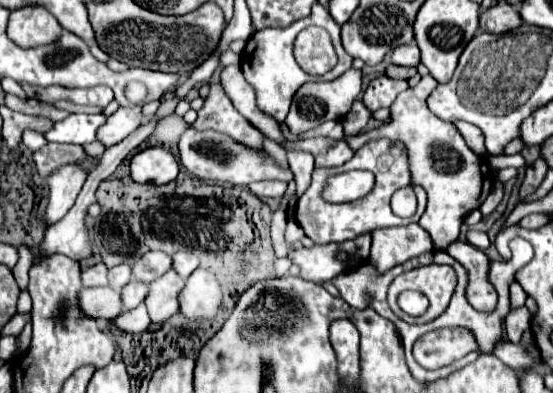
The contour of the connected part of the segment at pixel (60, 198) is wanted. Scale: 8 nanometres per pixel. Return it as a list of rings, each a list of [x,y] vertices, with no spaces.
[[[69,165],[69,167],[61,167],[59,171],[55,171],[51,177],[49,177],[49,205],[47,205],[47,211],[45,211],[45,217],[43,217],[43,227],[49,227],[57,221],[61,221],[67,211],[73,207],[81,187],[83,187],[83,181],[87,177],[87,171],[83,171],[81,167],[77,165]]]

